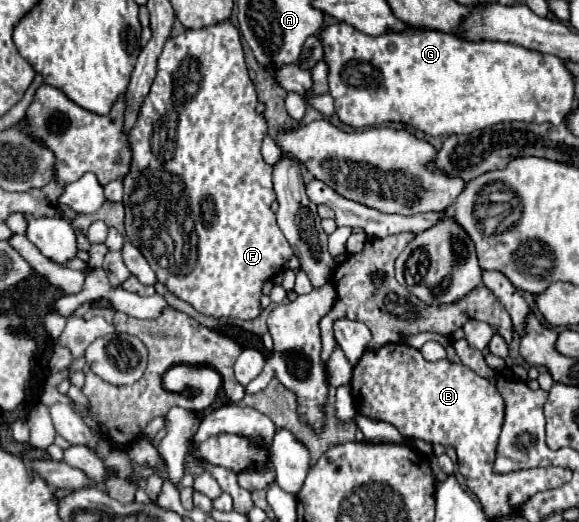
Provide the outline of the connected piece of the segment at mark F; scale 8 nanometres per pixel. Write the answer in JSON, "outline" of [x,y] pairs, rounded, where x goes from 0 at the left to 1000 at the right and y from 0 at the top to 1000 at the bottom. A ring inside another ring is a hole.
{"outline":[[[394,38],[394,42],[345,54],[345,57],[321,57],[318,65],[287,77],[283,96],[273,111],[273,138],[263,157],[263,169],[242,203],[231,245],[225,249],[225,280],[231,291],[231,307],[221,337],[214,341],[214,383],[211,383],[218,398],[218,452],[228,467],[235,467],[235,475],[256,498],[273,540],[280,540],[311,575],[335,586],[345,602],[370,605],[370,609],[411,609],[411,613],[446,609],[453,598],[449,571],[453,571],[456,540],[491,521],[497,513],[494,510],[497,498],[508,490],[508,479],[491,456],[491,448],[484,444],[477,429],[477,410],[466,398],[470,387],[477,383],[477,368],[470,360],[470,318],[463,318],[449,295],[453,268],[463,257],[463,238],[459,238],[459,226],[442,215],[442,199],[446,199],[446,184],[421,123],[415,65]]]}

